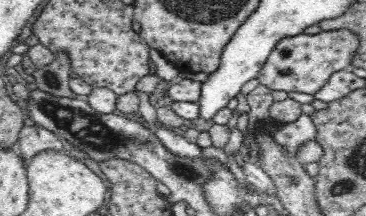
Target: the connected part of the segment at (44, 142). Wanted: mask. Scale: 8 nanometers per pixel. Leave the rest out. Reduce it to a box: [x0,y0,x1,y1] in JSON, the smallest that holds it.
[16,125,63,162]

